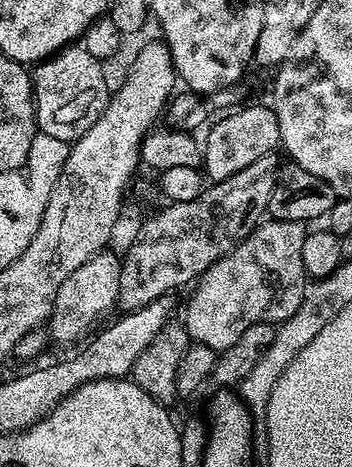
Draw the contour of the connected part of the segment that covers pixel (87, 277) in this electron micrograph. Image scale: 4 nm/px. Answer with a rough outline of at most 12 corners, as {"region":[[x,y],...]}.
{"region":[[120,256],[69,273],[51,306],[52,344],[75,342],[118,304]]}

